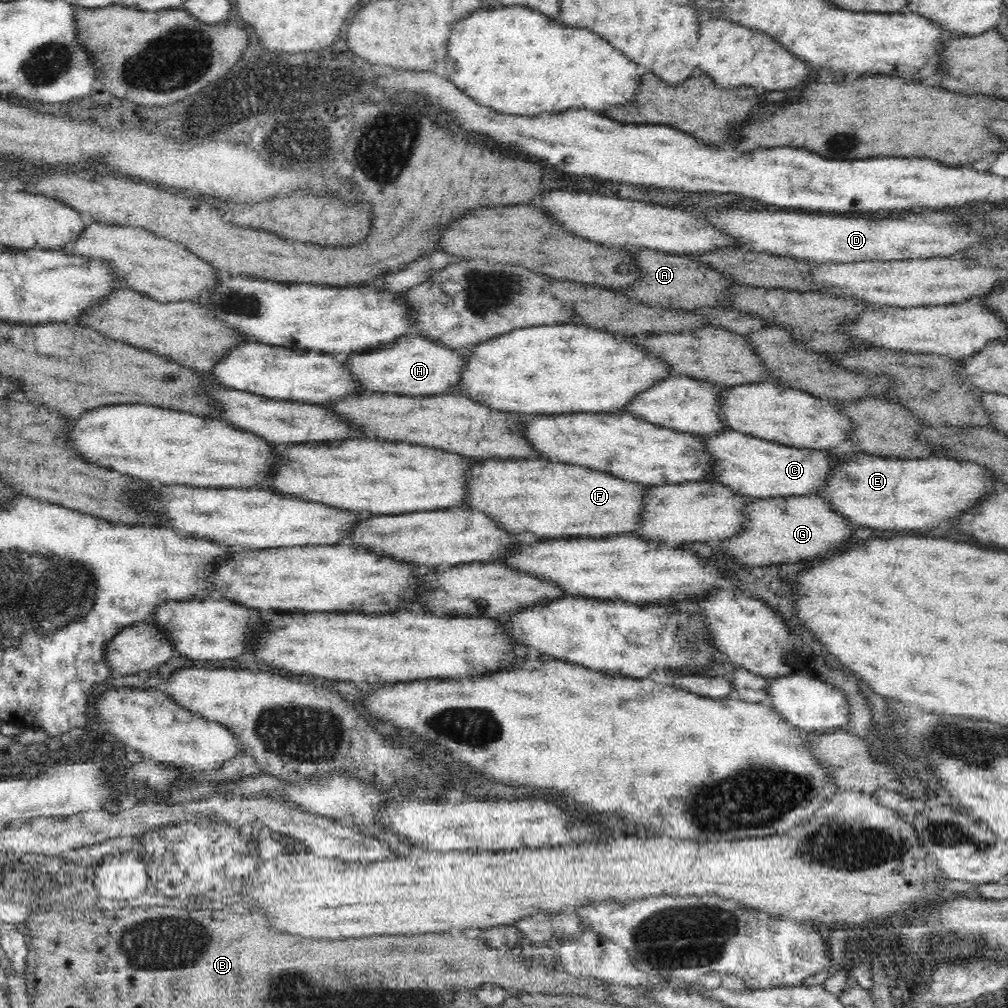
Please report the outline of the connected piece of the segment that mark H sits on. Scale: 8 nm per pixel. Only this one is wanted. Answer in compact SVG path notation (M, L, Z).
M416 333L394 340L394 343L382 344L382 347L346 357L363 390L406 396L458 394L456 388L460 386L464 368L468 366L468 359L464 359L462 349L450 348L440 341Z

